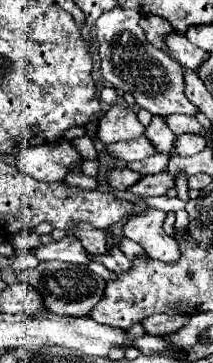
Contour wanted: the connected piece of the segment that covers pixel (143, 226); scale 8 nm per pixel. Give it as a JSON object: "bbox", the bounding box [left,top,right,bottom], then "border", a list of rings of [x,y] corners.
{"bbox":[123,209,181,263],"border":[[[147,209],[139,215],[133,215],[125,223],[123,233],[125,237],[137,241],[151,259],[157,259],[163,263],[175,263],[181,257],[181,249],[179,249],[179,243],[163,231],[161,227],[163,219],[165,219],[163,211]]]}

